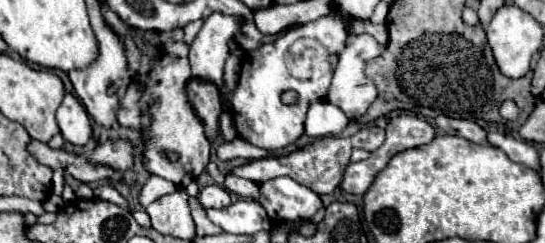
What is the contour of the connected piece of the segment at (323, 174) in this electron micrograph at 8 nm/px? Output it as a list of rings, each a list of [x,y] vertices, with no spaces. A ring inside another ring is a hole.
[[[369,124],[365,128],[361,128],[355,136],[351,138],[333,138],[333,136],[327,136],[327,138],[319,138],[315,140],[313,144],[307,144],[303,148],[297,148],[295,152],[291,152],[287,158],[281,158],[281,160],[273,160],[273,158],[263,158],[263,160],[253,160],[245,166],[237,166],[231,170],[233,176],[239,176],[239,178],[247,178],[247,180],[253,180],[257,184],[261,182],[267,182],[267,180],[273,180],[273,178],[279,178],[279,176],[289,176],[293,180],[297,180],[299,184],[303,186],[309,186],[313,192],[317,194],[331,194],[339,182],[341,182],[341,176],[343,176],[343,170],[345,166],[349,164],[349,156],[351,156],[351,150],[353,148],[365,148],[367,152],[373,152],[377,150],[381,144],[383,144],[383,138],[385,138],[385,130],[375,126],[375,124]]]

